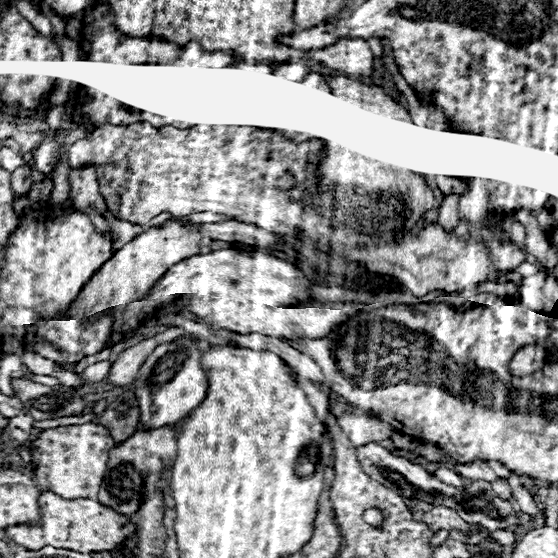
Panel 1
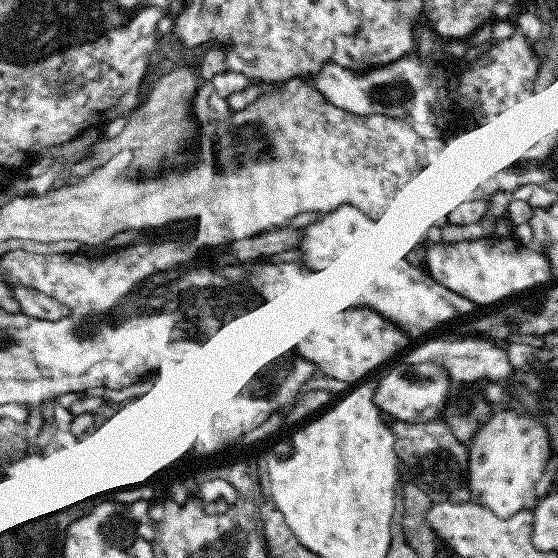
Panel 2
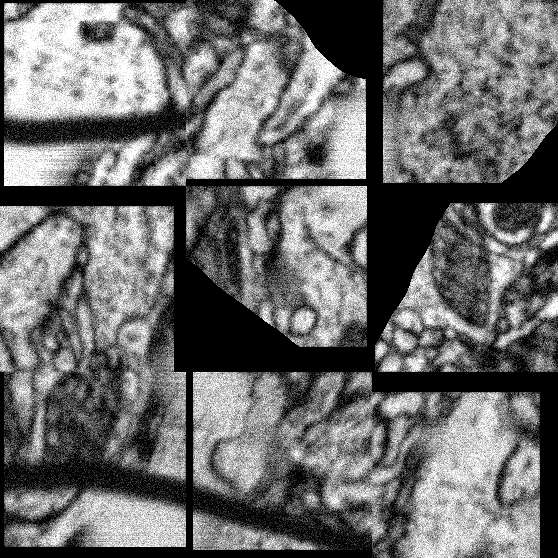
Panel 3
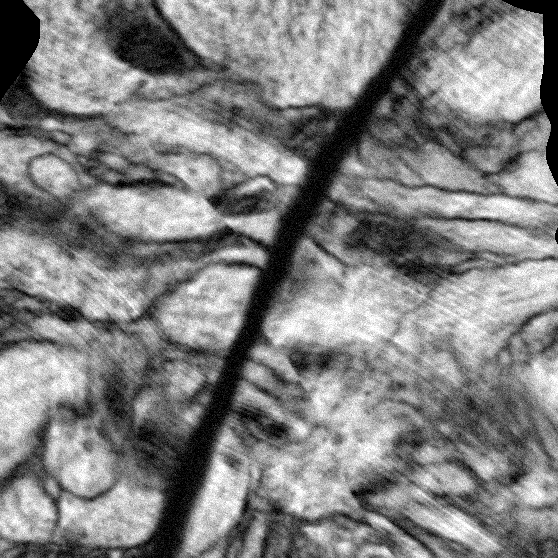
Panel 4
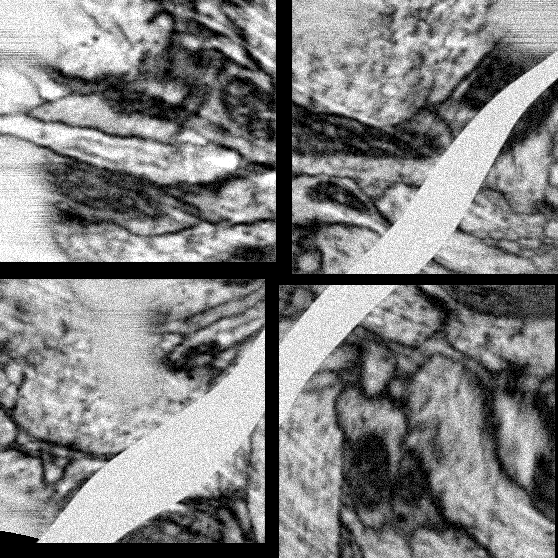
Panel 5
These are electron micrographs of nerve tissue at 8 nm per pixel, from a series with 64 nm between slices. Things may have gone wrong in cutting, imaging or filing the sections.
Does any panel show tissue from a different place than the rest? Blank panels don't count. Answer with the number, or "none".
none

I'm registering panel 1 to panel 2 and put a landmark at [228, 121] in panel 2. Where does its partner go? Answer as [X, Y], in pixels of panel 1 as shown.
[294, 138]

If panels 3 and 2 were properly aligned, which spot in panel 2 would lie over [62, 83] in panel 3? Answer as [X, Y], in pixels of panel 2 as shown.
[338, 465]

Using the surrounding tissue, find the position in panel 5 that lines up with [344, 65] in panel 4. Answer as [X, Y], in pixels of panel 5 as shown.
[326, 74]

